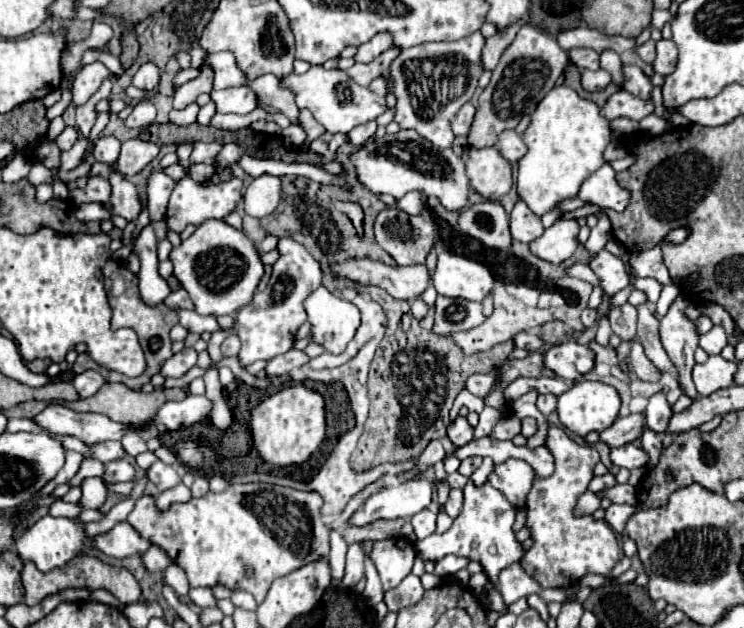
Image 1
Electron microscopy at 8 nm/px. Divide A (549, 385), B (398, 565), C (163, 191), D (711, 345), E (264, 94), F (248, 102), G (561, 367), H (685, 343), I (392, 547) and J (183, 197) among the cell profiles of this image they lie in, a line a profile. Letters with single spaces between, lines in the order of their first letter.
A
B I
C
D
E
F
G
H
J

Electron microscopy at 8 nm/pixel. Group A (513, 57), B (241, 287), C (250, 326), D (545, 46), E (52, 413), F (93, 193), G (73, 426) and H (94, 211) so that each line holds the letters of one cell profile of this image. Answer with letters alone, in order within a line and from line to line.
A D
B
C
E G
F
H

